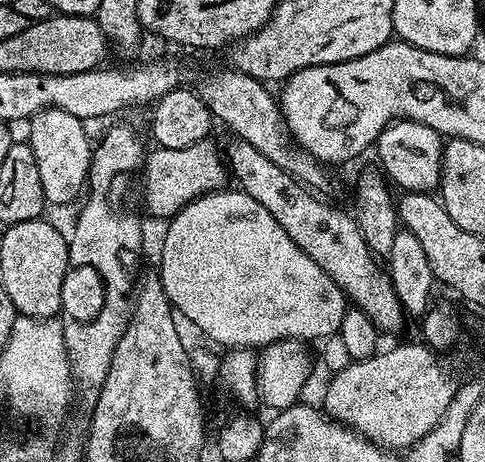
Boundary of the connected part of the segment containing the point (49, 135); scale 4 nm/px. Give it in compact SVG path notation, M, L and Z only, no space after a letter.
M48 107L28 120L27 127L27 142L39 165L39 178L43 181L46 204L53 206L54 203L57 207L65 207L73 202L76 204L82 198L81 190L86 190L89 166L93 164L94 144L89 143L89 135L85 132L86 124L63 109Z

